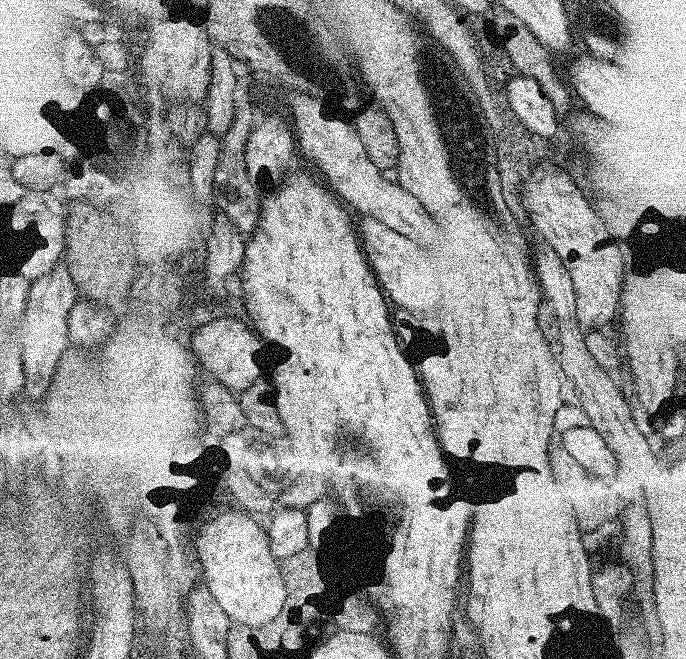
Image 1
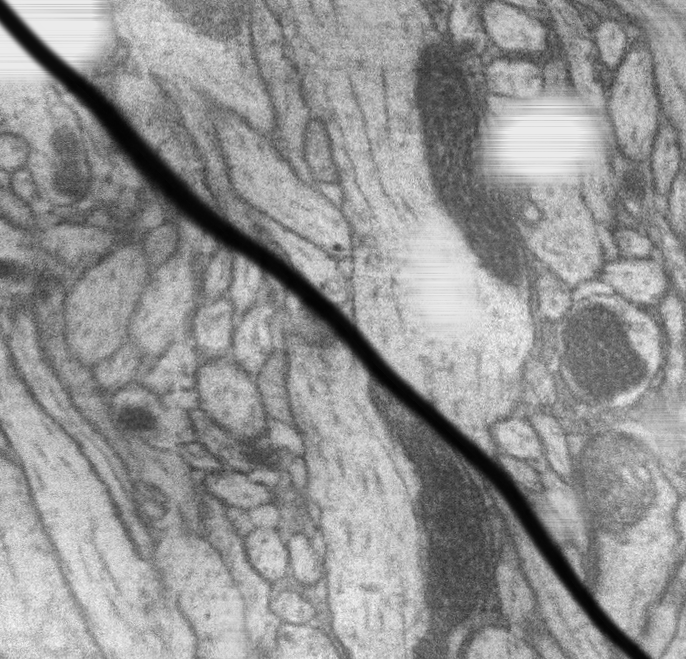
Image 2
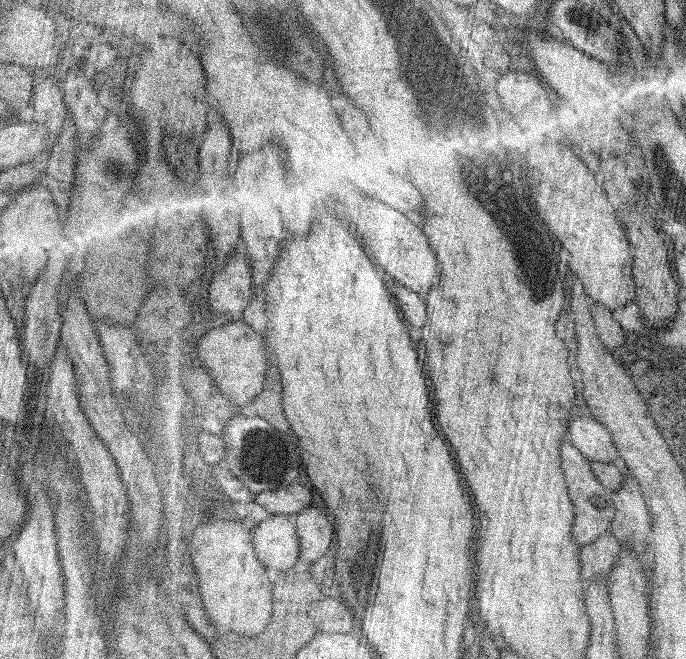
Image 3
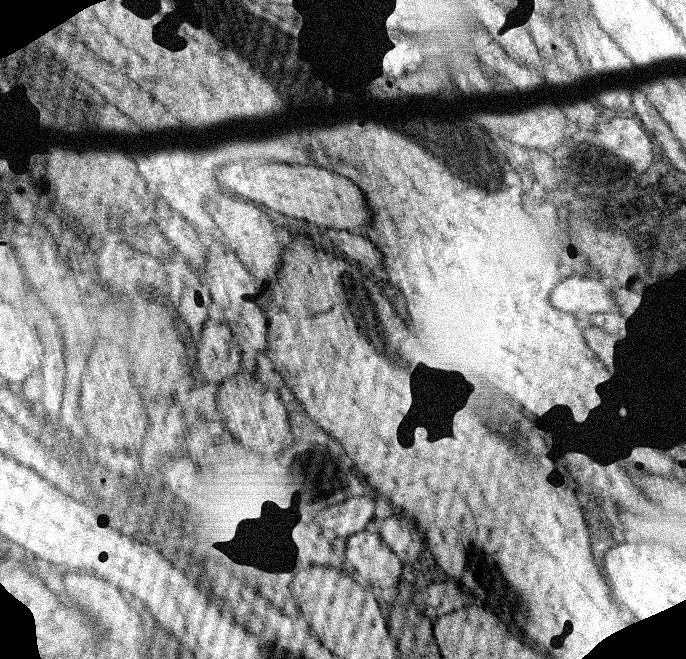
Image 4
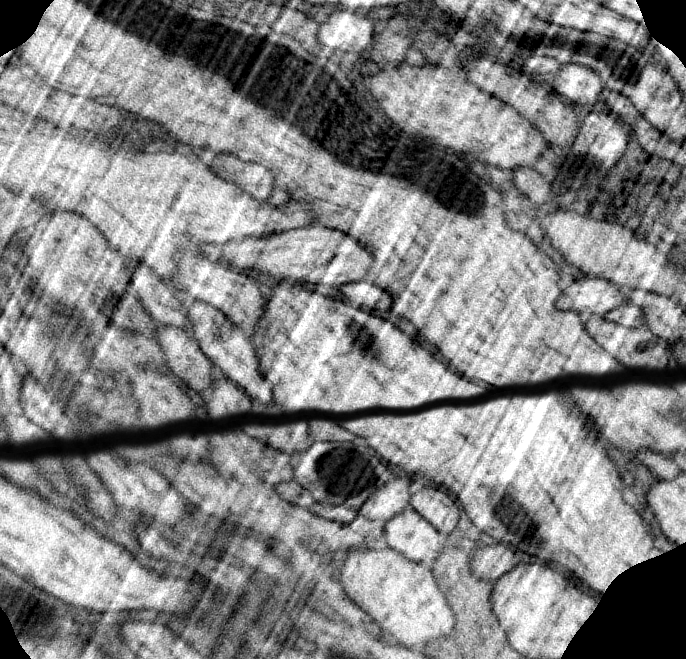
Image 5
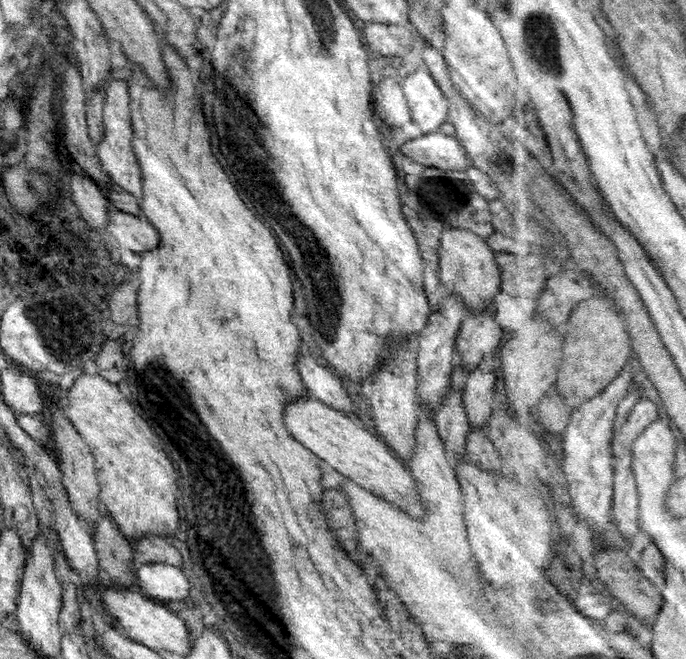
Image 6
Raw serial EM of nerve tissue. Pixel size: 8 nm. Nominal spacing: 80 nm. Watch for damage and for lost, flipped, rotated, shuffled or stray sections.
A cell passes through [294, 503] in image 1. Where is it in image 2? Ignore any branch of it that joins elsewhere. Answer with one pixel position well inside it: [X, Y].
[232, 486]

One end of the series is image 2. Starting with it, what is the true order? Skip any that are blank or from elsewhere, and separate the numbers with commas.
2, 6, 4, 5, 3, 1

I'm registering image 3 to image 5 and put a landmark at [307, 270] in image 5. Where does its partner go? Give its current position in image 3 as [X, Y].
[371, 241]

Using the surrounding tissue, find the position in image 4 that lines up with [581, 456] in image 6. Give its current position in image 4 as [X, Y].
[72, 303]

